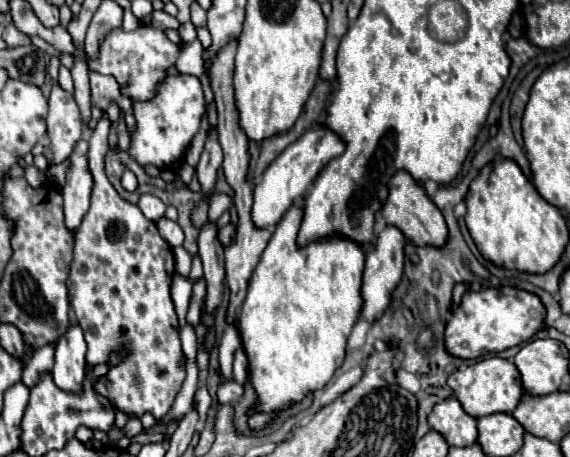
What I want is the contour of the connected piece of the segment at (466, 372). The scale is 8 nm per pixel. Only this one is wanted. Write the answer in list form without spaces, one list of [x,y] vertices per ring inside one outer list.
[[[484,357],[464,369],[458,369],[448,377],[448,385],[452,387],[456,399],[462,403],[464,411],[476,419],[498,411],[512,413],[522,395],[520,371],[510,359],[502,359],[502,357]]]

